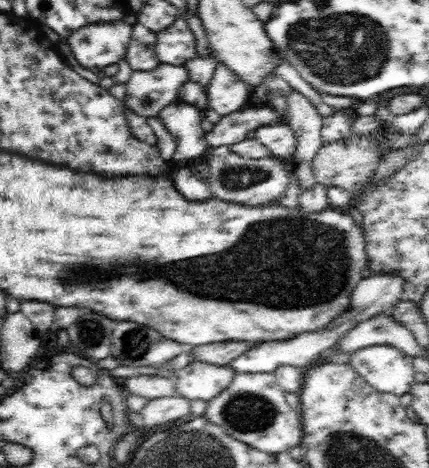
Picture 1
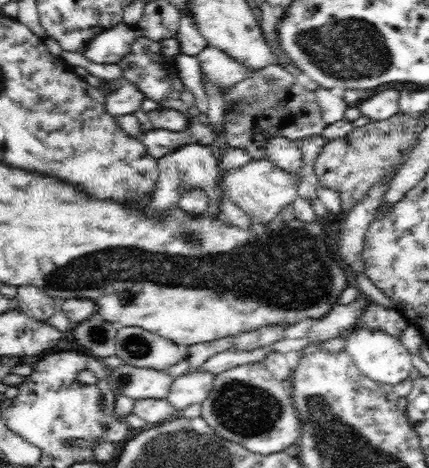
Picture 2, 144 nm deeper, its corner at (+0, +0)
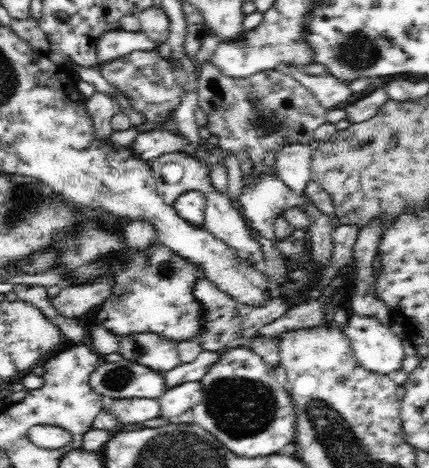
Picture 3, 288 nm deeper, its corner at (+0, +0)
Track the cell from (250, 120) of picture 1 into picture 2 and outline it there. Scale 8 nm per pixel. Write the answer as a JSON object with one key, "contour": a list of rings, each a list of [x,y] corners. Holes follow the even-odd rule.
{"contour":[[[188,126],[186,130],[172,132],[172,130],[150,130],[146,134],[140,134],[138,140],[146,146],[148,154],[154,158],[168,156],[172,152],[178,152],[186,144],[202,144],[202,146],[212,146],[216,140],[212,130],[208,126]]]}

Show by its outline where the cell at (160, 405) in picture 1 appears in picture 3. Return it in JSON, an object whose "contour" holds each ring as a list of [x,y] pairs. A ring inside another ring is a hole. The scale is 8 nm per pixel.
{"contour":[[[108,400],[104,412],[112,414],[120,426],[146,424],[146,420],[160,418],[160,400]]]}

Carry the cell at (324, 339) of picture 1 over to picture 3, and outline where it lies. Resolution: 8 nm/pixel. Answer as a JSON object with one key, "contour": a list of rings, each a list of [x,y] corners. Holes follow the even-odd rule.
{"contour":[[[200,352],[198,354],[198,360],[190,362],[190,364],[180,364],[176,370],[170,370],[164,374],[164,384],[166,384],[166,390],[172,390],[180,384],[186,384],[186,382],[200,382],[200,378],[208,372],[208,368],[218,360],[218,352]]]}

